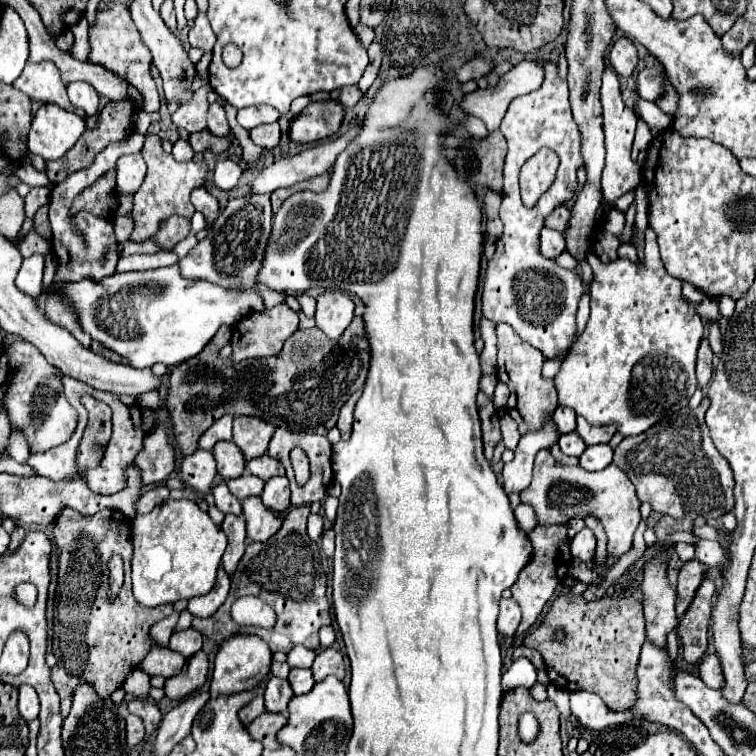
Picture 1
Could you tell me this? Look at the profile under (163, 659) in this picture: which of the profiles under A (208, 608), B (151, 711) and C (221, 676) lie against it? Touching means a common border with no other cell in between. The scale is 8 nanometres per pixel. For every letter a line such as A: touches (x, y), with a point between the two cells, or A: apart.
A: apart
B: apart
C: apart

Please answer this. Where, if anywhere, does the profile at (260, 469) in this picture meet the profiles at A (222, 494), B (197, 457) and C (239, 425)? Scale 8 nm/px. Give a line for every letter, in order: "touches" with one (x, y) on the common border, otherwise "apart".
A: apart
B: apart
C: touches (256, 457)

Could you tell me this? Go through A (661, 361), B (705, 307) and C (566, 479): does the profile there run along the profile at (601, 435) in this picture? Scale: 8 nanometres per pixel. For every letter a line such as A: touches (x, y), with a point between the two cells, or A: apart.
A: touches (597, 424)
B: apart
C: apart

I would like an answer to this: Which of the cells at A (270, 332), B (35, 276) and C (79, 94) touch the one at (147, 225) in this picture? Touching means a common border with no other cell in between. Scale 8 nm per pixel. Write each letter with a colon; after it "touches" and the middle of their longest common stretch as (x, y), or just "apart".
A: apart
B: apart
C: apart

